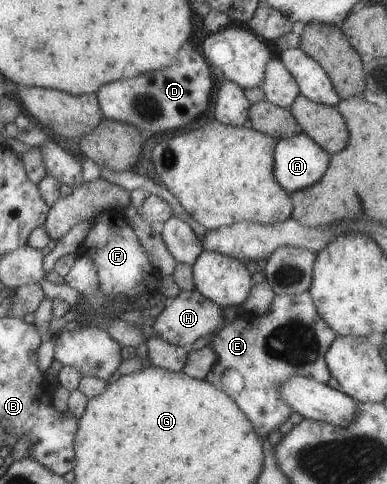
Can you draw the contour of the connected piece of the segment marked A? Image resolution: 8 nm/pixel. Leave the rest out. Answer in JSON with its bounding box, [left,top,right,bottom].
[274,132,331,193]

